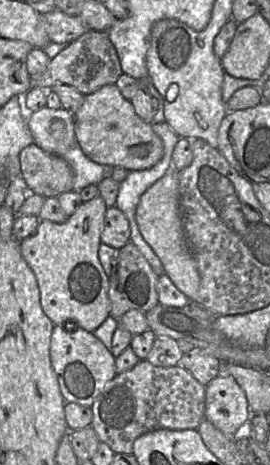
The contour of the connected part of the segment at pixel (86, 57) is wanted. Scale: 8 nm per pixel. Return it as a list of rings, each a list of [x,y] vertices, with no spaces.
[[[89,31],[66,45],[51,59],[44,73],[32,76],[32,88],[49,88],[55,85],[68,85],[87,96],[105,85],[116,84],[123,74],[117,51],[107,31]]]

